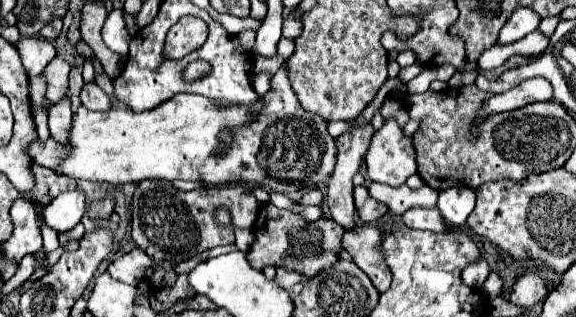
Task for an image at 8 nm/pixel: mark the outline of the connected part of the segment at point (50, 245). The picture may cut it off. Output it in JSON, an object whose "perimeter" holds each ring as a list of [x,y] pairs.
{"perimeter":[[[32,200],[32,204],[34,204],[34,208],[40,210],[40,218],[38,218],[38,222],[40,222],[42,238],[44,238],[44,250],[46,250],[46,252],[52,252],[52,250],[58,248],[58,232],[46,224],[46,220],[44,220],[44,206],[40,206],[40,204],[34,202],[34,200]]]}

